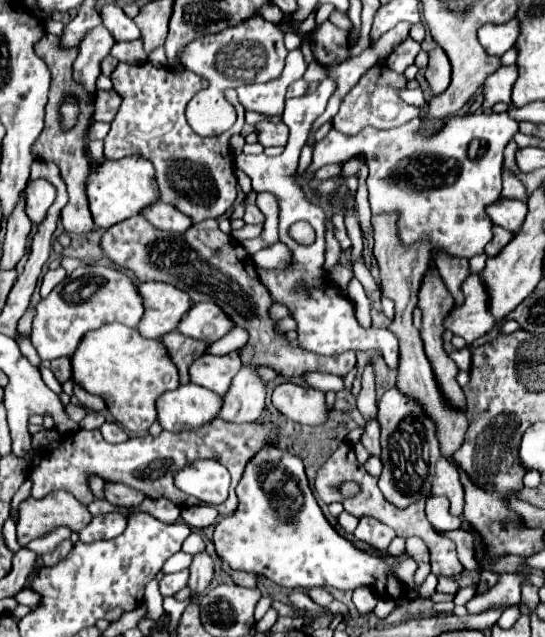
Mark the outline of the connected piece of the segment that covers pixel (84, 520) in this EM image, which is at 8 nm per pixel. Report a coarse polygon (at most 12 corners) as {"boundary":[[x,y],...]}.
{"boundary":[[66,491],[20,503],[18,543],[50,529],[80,533],[92,521]]}

